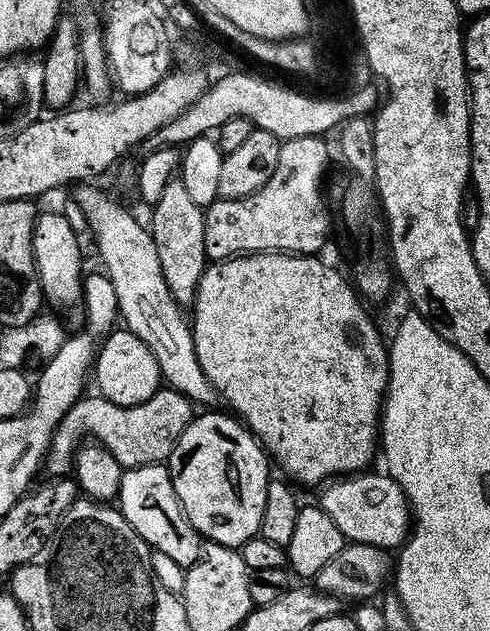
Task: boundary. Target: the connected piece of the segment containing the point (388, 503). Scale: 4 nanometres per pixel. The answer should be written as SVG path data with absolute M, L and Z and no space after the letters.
M361 472L329 481L319 491L318 504L338 524L338 532L349 543L374 545L387 552L395 551L408 541L410 533L410 503L404 489L387 473Z

